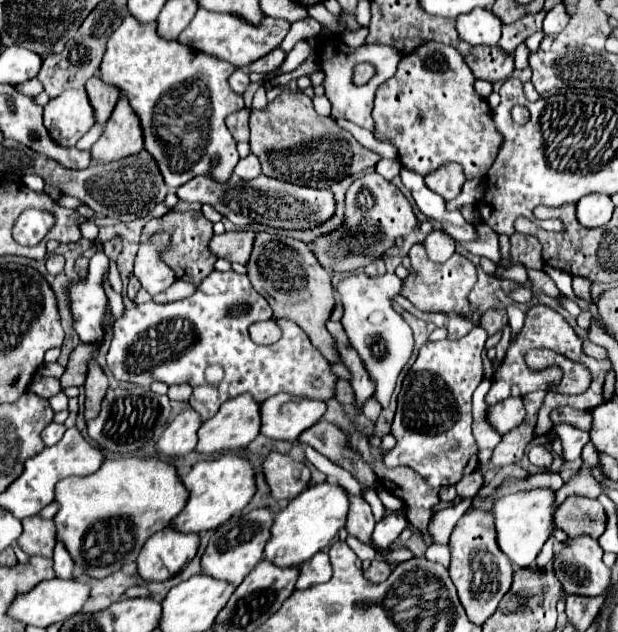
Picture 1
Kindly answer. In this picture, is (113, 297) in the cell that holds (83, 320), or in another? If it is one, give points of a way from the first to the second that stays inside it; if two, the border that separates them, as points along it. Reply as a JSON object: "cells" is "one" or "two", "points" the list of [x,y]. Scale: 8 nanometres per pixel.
{"cells":"two","points":[[108,268],[106,269],[105,276],[103,276],[103,288],[109,301],[110,315]]}

